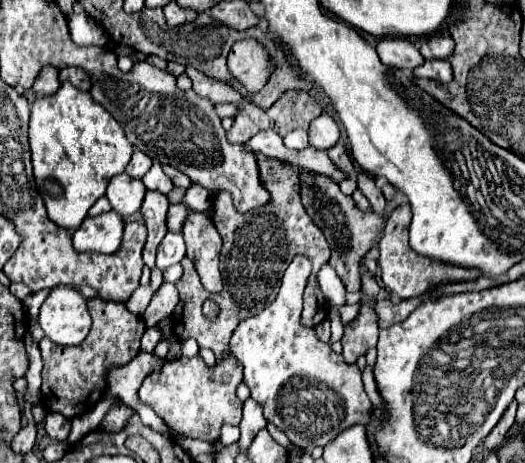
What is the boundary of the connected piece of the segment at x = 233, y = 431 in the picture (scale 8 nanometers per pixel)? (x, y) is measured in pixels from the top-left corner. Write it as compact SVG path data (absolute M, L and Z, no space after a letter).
M224 424L221 428L221 434L219 441L224 446L229 446L238 441L240 436L240 430L238 426L230 424Z

